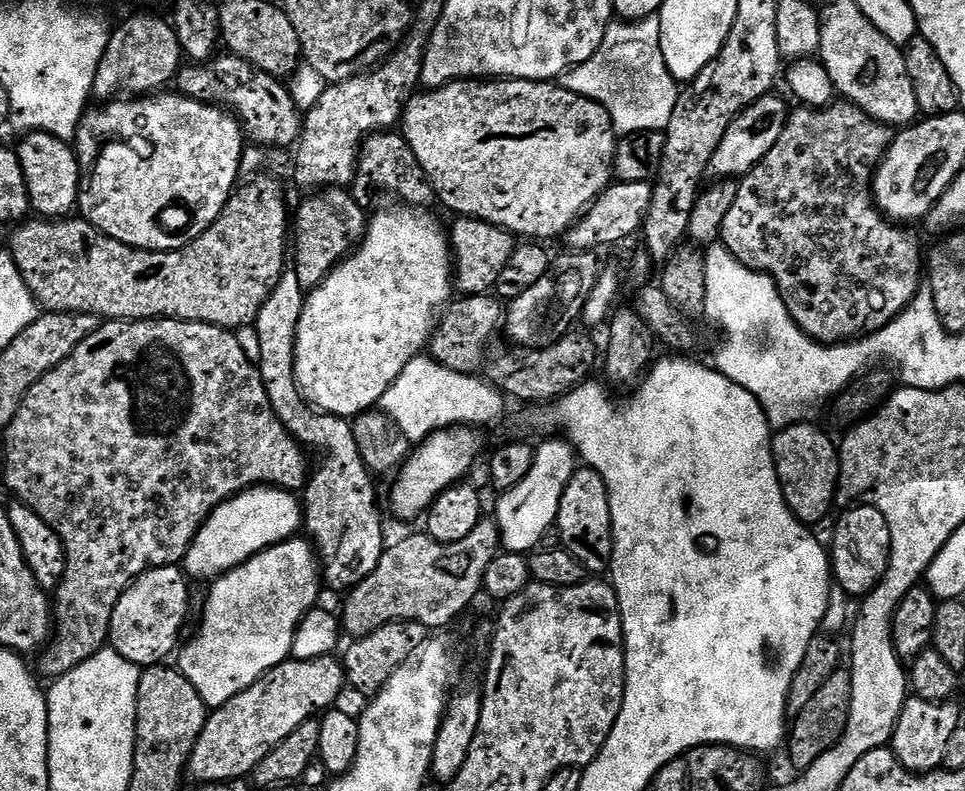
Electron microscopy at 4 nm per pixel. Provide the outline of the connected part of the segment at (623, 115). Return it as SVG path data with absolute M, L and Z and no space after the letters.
M657 15L644 20L614 20L599 49L586 62L558 80L560 86L598 102L609 114L617 135L665 131L680 95L678 82L666 66L661 48L661 22Z

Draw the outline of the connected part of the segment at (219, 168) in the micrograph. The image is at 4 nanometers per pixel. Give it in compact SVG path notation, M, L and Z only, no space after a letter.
M164 95L117 98L85 111L74 141L80 162L79 215L102 234L144 252L177 252L220 217L237 187L246 145L244 129L233 113L188 96Z

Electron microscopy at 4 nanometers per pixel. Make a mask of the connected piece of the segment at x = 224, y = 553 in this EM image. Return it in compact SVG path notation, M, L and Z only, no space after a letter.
M267 486L247 488L218 505L198 530L194 542L188 547L187 575L192 578L197 576L200 580L209 579L208 581L219 578L225 572L245 564L259 552L273 548L284 540L293 539L304 523L304 508L293 493Z

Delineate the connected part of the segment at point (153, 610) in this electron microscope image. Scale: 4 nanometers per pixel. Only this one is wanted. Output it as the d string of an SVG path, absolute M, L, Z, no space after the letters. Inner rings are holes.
M176 566L150 568L140 575L122 594L122 598L118 598L118 606L114 606L114 618L110 622L108 631L110 647L119 656L135 664L141 666L163 665L167 661L164 659L172 651L173 655L181 643L180 631L183 630L184 619L188 616L188 583L190 583L189 577Z

